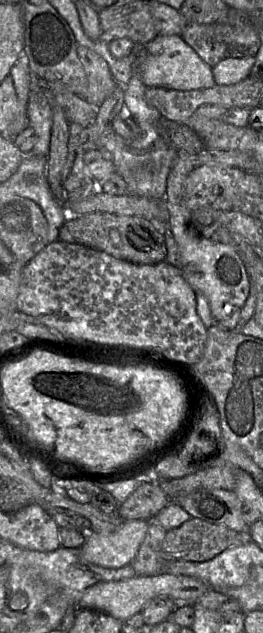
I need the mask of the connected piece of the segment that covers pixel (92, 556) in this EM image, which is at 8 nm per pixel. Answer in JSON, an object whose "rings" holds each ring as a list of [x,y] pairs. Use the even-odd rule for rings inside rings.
{"rings":[[[123,520],[111,533],[94,533],[91,530],[79,548],[80,559],[112,569],[129,565],[146,537],[148,526],[146,520]]]}

